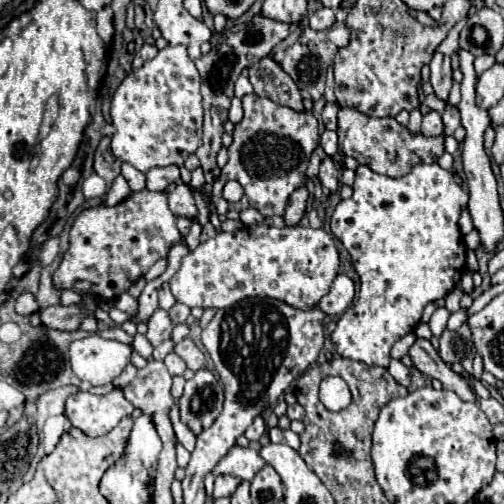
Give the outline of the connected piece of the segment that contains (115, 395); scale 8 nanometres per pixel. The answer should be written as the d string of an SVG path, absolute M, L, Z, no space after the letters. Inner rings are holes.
M120 390L96 396L90 392L70 394L66 400L66 416L74 428L82 430L86 436L96 438L108 434L118 422L130 416L134 406L124 398Z

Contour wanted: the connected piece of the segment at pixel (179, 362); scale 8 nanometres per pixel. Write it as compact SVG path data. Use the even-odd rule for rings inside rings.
M174 352L166 356L164 364L166 364L166 368L168 368L168 372L170 372L172 376L182 376L182 374L184 374L184 370L186 370L184 360L182 360L178 354L174 354Z

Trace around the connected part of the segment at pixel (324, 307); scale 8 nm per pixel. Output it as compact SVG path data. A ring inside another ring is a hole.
M338 274L332 288L330 288L330 294L326 294L318 308L328 314L328 316L340 316L354 300L354 282L344 276L344 274Z

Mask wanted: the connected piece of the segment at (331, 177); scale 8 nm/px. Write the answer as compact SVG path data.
M332 158L322 160L322 164L320 164L320 174L318 174L320 184L322 184L324 188L328 188L330 192L336 192L336 190L338 190L338 186L340 186L338 176L340 176L340 174L338 174L338 170L336 170L336 166L334 166Z

